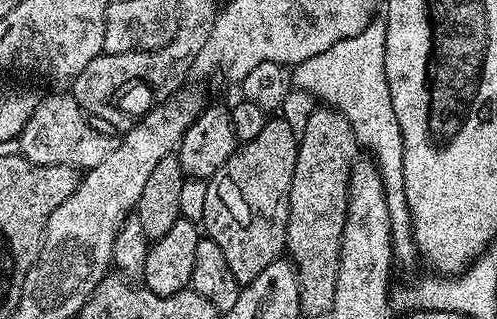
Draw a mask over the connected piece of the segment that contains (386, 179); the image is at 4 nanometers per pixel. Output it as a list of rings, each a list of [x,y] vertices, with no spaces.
[[[376,18],[369,26],[365,26],[365,30],[361,30],[361,34],[353,34],[353,38],[345,38],[329,46],[325,54],[313,54],[313,58],[294,65],[290,69],[289,80],[303,92],[288,91],[287,97],[283,99],[281,116],[289,122],[289,126],[302,130],[305,122],[309,122],[309,114],[313,114],[317,107],[317,101],[311,96],[316,96],[319,102],[345,114],[345,118],[353,126],[355,139],[361,142],[366,151],[367,148],[371,151],[368,152],[370,159],[379,167],[392,225],[407,234],[411,230],[411,221],[407,202],[403,199],[403,139],[397,114],[393,114],[389,82],[385,78],[386,33],[386,23]]]

